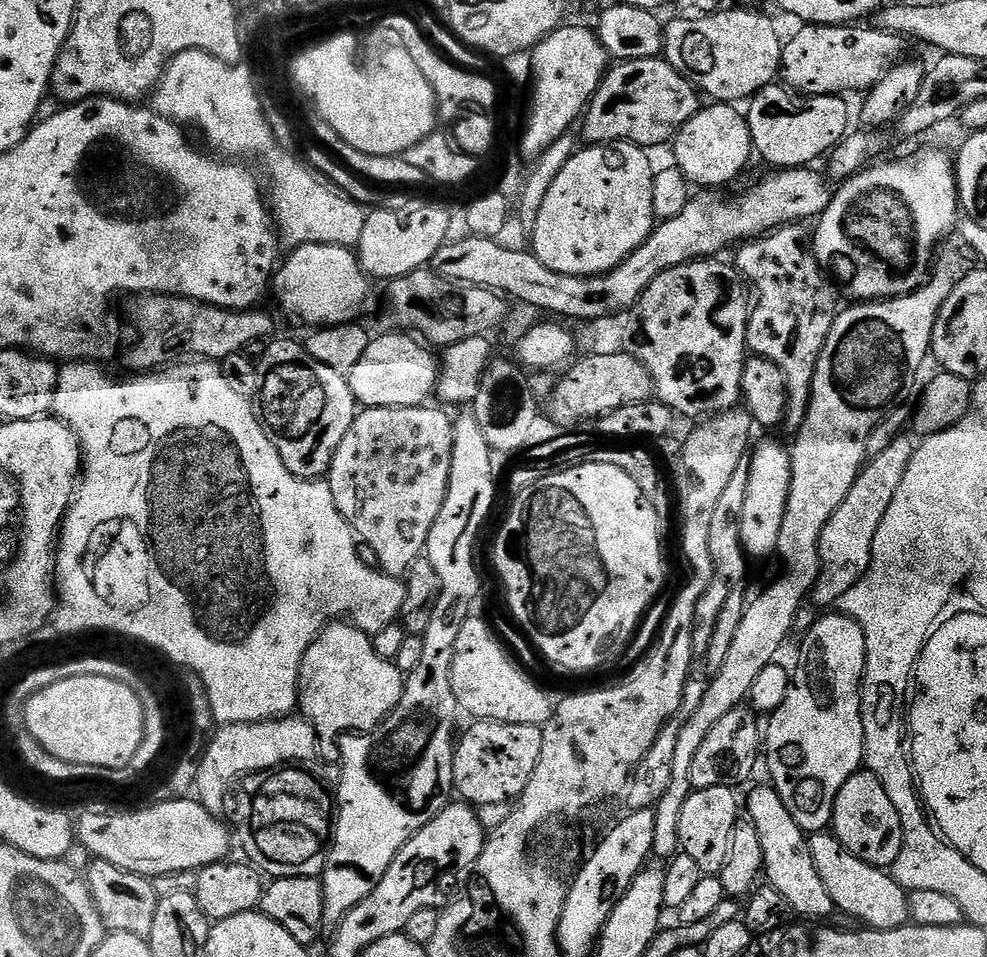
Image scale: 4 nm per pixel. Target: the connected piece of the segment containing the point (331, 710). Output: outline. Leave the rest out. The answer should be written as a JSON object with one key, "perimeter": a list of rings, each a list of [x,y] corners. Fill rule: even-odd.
{"perimeter":[[[333,622],[306,650],[300,667],[298,712],[314,726],[320,739],[321,761],[339,761],[343,737],[371,732],[400,704],[405,673],[398,670],[395,662],[382,658],[372,641],[369,633],[353,624]]]}

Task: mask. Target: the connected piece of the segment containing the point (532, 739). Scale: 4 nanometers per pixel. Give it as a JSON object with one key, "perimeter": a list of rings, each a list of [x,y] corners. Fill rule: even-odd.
{"perimeter":[[[476,720],[473,725],[464,737],[459,737],[452,758],[452,783],[459,799],[472,806],[515,801],[526,790],[530,776],[538,766],[538,756],[542,754],[543,727],[539,724],[503,724],[497,720]]]}

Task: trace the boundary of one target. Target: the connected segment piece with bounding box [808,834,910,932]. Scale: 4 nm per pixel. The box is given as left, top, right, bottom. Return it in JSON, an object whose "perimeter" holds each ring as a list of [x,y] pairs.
{"perimeter":[[[832,834],[813,835],[808,845],[814,866],[818,866],[818,874],[826,885],[826,890],[830,890],[832,903],[839,911],[841,908],[846,915],[861,920],[864,923],[861,925],[882,932],[903,928],[909,923],[909,893],[885,869],[870,866],[857,856],[845,852]]]}

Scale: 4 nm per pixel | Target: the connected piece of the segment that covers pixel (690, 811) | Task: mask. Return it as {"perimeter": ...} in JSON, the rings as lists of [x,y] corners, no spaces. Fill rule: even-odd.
{"perimeter":[[[726,786],[698,788],[686,798],[682,818],[678,818],[678,838],[683,855],[698,862],[698,870],[705,876],[719,876],[730,854],[730,834],[742,816],[742,804],[736,801],[737,793]]]}

